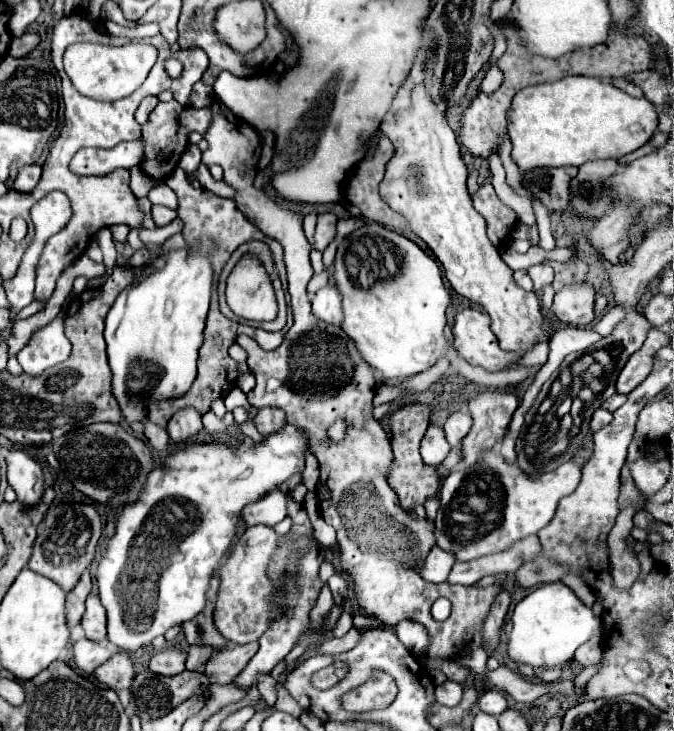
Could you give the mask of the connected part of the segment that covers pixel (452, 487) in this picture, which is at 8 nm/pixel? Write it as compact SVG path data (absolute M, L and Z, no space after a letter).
M495 450L483 452L481 460L467 472L451 472L439 490L441 508L435 518L437 546L455 554L459 562L507 550L513 542L537 534L547 526L563 496L571 494L581 478L575 462L565 462L537 478L523 474L517 464L509 466Z

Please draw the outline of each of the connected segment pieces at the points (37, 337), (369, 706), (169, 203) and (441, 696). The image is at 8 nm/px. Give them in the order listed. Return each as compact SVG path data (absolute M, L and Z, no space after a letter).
M61 312L51 324L37 330L27 346L17 354L23 372L29 376L39 376L49 366L55 366L69 358L71 342L63 334L63 320L65 314Z
M375 670L365 684L343 694L341 704L349 712L369 712L369 710L387 708L387 704L391 704L395 696L397 696L397 686L393 676Z
M167 184L165 186L155 186L149 192L149 200L151 200L151 204L159 204L159 206L165 206L165 208L177 210L177 196Z
M447 680L445 684L439 684L439 686L435 688L437 702L443 704L443 706L457 706L457 704L461 702L461 694L463 694L461 684L451 682L451 680Z

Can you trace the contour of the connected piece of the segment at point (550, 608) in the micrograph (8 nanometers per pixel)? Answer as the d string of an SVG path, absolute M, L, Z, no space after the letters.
M563 582L543 584L531 594L527 594L513 610L513 630L509 636L507 654L519 664L531 668L555 668L569 662L575 650L587 642L593 634L601 634L601 624L593 616L593 610L587 608L575 592Z

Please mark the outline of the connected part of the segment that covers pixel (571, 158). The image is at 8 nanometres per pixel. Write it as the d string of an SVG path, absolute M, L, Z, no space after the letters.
M567 76L553 84L537 84L519 90L513 98L513 106L507 118L507 134L513 144L511 158L521 172L529 172L541 166L581 166L587 160L621 158L649 142L655 132L657 112L649 100L633 98L615 88L611 82L589 76Z

